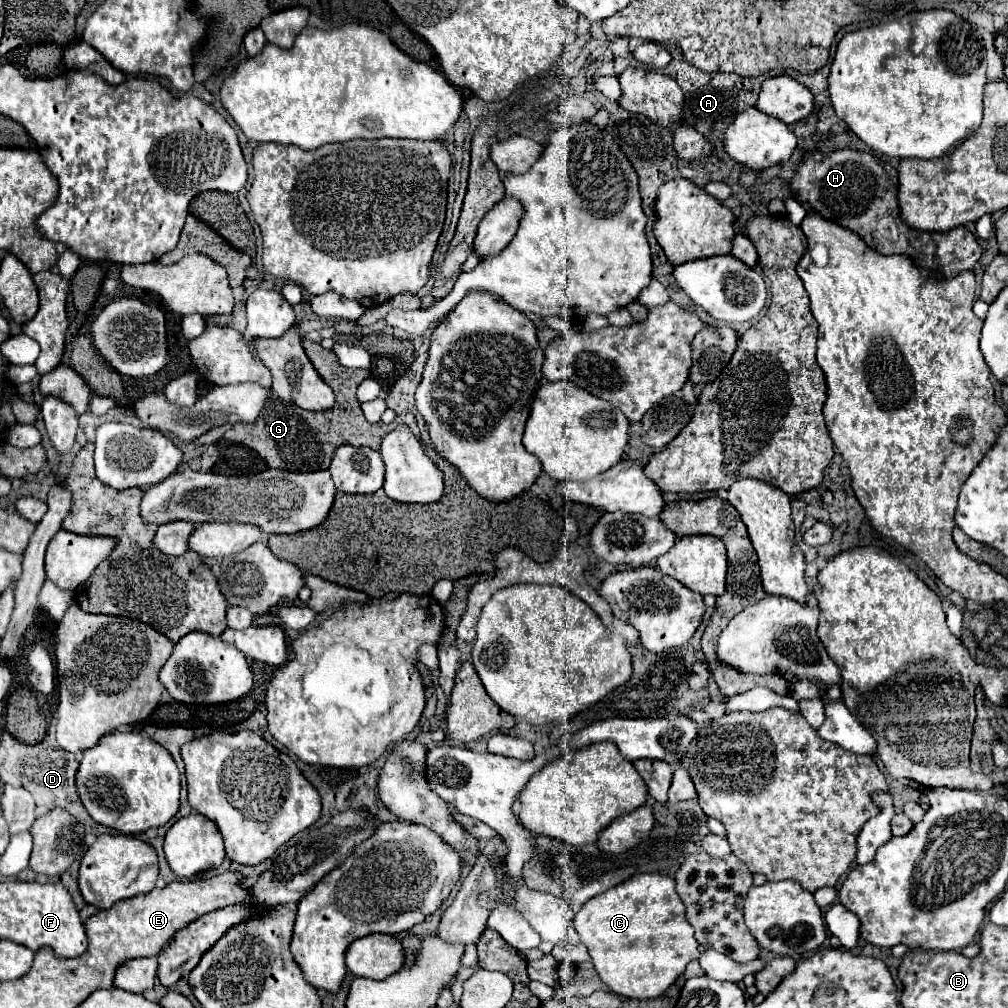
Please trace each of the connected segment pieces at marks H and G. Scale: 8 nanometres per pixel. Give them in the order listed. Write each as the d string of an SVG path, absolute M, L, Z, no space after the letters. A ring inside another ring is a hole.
M849 148L831 154L805 152L789 182L789 196L809 204L823 218L853 230L879 254L905 254L913 258L915 266L927 268L933 274L937 272L939 278L953 278L965 270L973 270L981 258L981 246L965 226L957 226L949 232L921 232L907 226L899 216L897 170L893 168L891 172L891 166L871 152ZM807 166L811 174L803 170Z
M303 340L303 348L305 354L313 360L315 370L321 374L321 378L335 390L335 406L331 410L323 410L323 412L305 412L289 402L281 402L279 398L271 398L261 416L257 418L257 422L253 426L257 426L257 430L253 430L253 450L261 450L261 458L267 462L269 468L281 468L281 470L291 470L291 464L297 472L301 472L301 450L335 450L343 444L351 444L351 446L369 446L373 450L377 450L377 446L381 444L381 438L393 430L399 424L409 424L411 430L415 434L419 434L417 430L417 422L411 416L397 416L395 422L391 424L369 424L363 416L363 410L359 406L359 402L353 398L357 386L361 384L361 380L365 380L369 376L369 372L365 370L351 370L351 368L343 368L335 356L333 350L325 350L321 344Z

